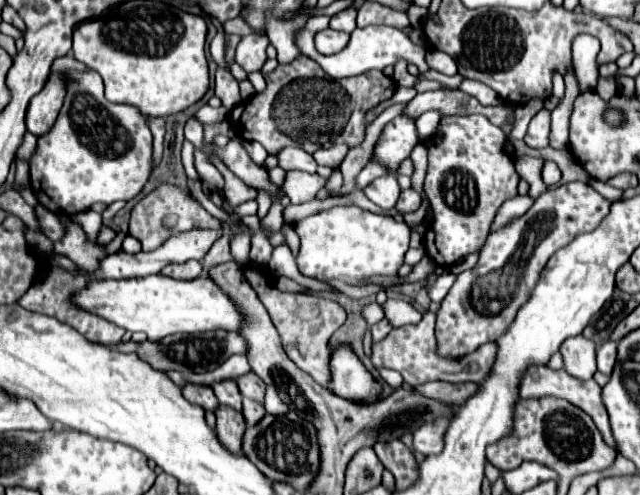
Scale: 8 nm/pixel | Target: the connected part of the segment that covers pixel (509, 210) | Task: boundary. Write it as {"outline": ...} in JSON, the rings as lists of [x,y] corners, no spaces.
{"outline":[[[516,195],[514,199],[510,199],[510,201],[506,201],[500,209],[498,209],[498,213],[496,213],[496,219],[494,219],[494,223],[492,223],[492,231],[496,231],[496,229],[500,229],[502,225],[506,225],[512,217],[518,217],[518,215],[522,215],[522,213],[526,213],[530,207],[532,207],[532,199],[528,197],[528,195]]]}

